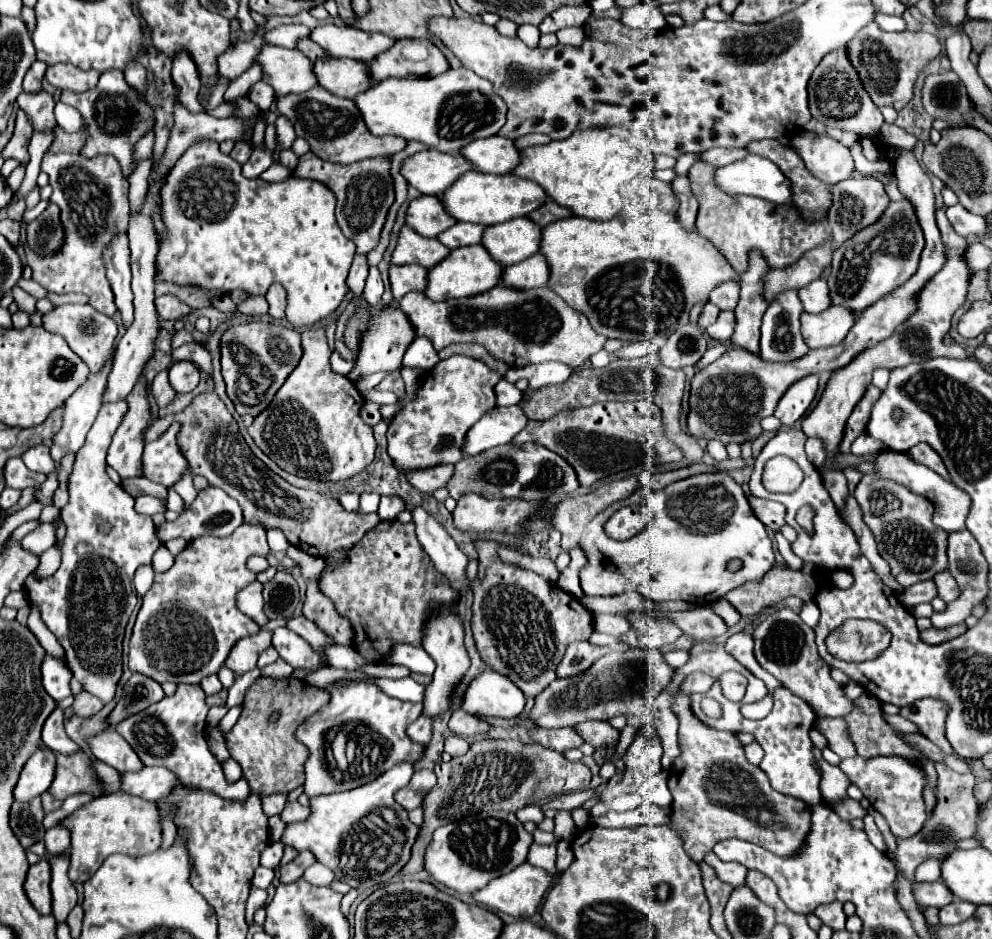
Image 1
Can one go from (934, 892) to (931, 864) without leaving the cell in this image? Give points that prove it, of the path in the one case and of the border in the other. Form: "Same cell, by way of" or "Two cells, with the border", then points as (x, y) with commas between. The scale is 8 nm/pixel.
Two cells, with the border (913, 884), (922, 884), (925, 882), (929, 883), (941, 880)

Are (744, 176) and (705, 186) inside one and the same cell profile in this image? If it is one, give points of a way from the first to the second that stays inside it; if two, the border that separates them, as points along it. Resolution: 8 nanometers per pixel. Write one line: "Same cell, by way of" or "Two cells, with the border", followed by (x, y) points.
Two cells, with the border (719, 168), (716, 171), (715, 180), (717, 186), (720, 186), (720, 189), (724, 190), (725, 194), (733, 196), (753, 195), (772, 203), (793, 205)

